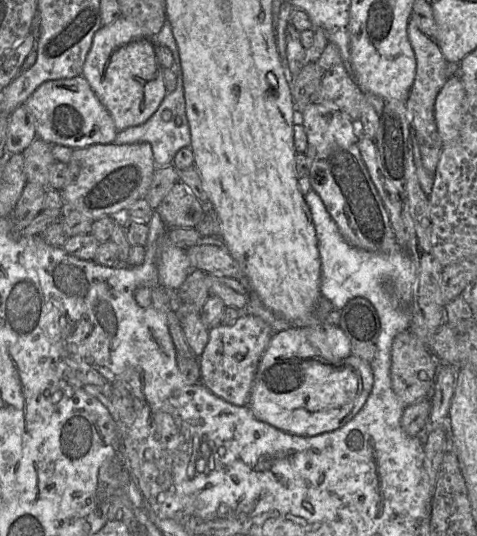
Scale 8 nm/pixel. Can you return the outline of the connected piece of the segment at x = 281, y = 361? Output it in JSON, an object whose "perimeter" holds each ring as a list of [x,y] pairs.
{"perimeter":[[[292,326],[273,334],[258,365],[248,407],[260,421],[299,436],[330,432],[350,421],[364,406],[374,383],[371,366],[351,354],[345,359],[327,359],[309,342],[306,332]]]}

